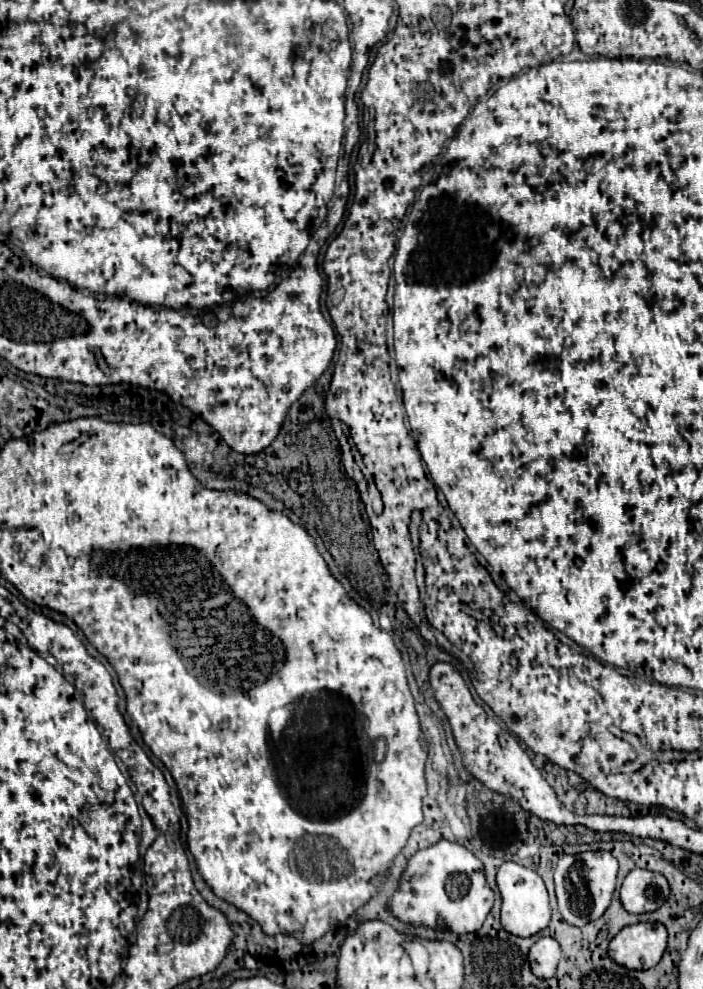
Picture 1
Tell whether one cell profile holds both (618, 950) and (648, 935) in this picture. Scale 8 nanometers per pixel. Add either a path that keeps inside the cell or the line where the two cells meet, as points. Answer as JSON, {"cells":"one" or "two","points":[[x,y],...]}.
{"cells":"one","points":[[633,945]]}

